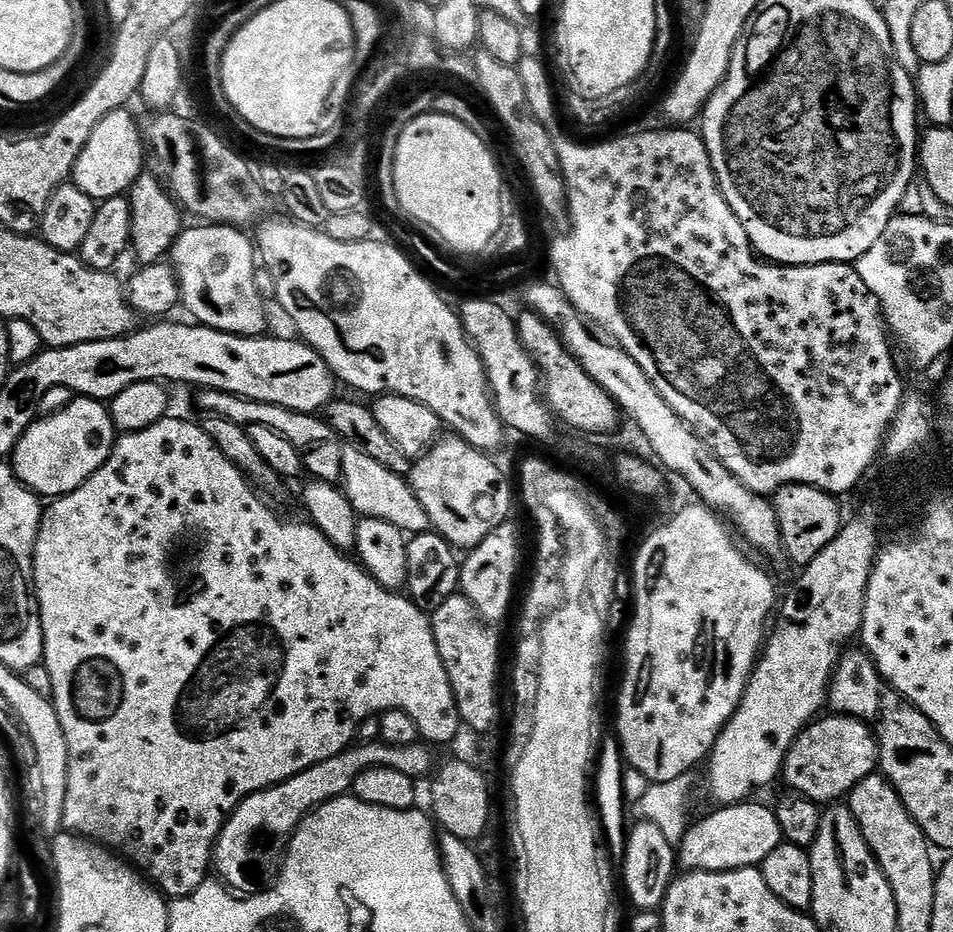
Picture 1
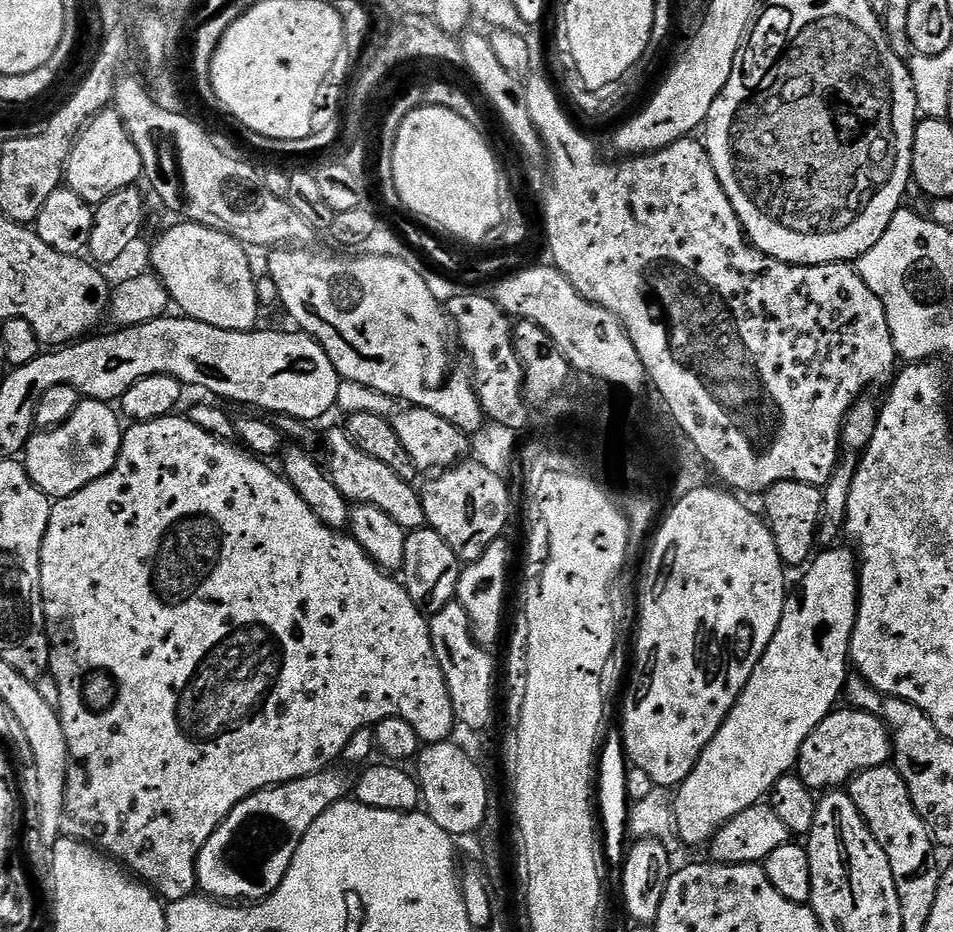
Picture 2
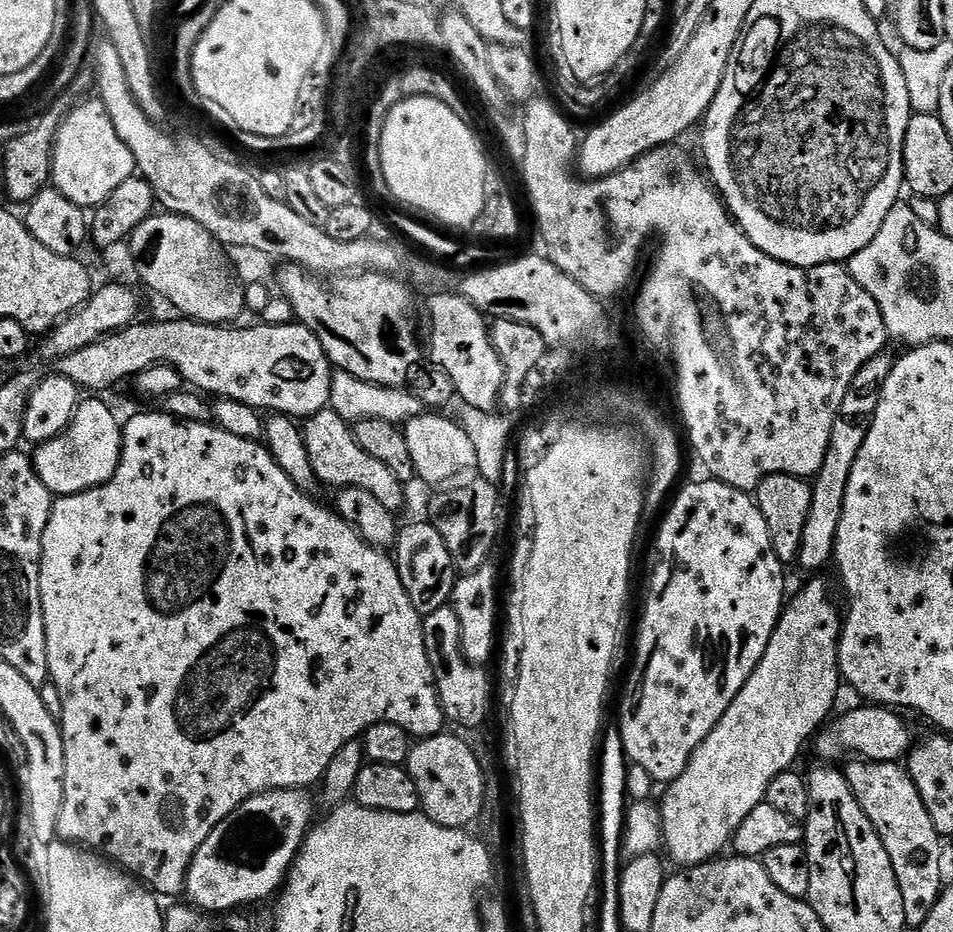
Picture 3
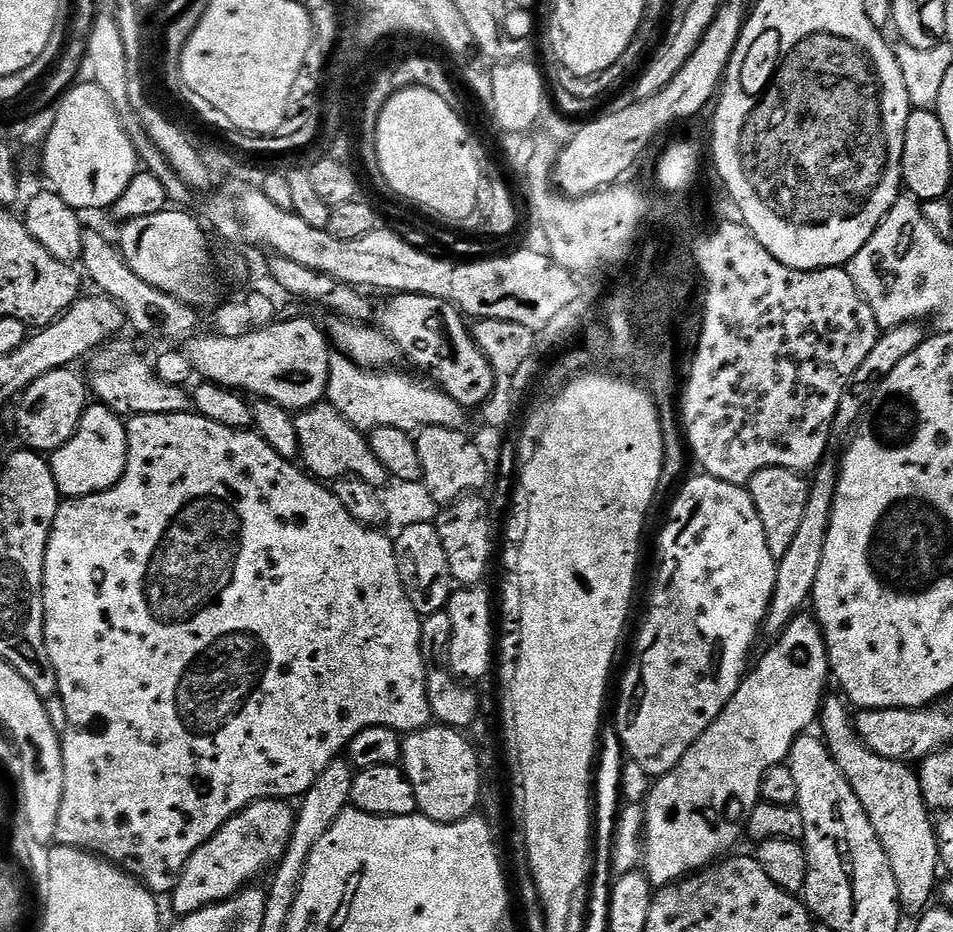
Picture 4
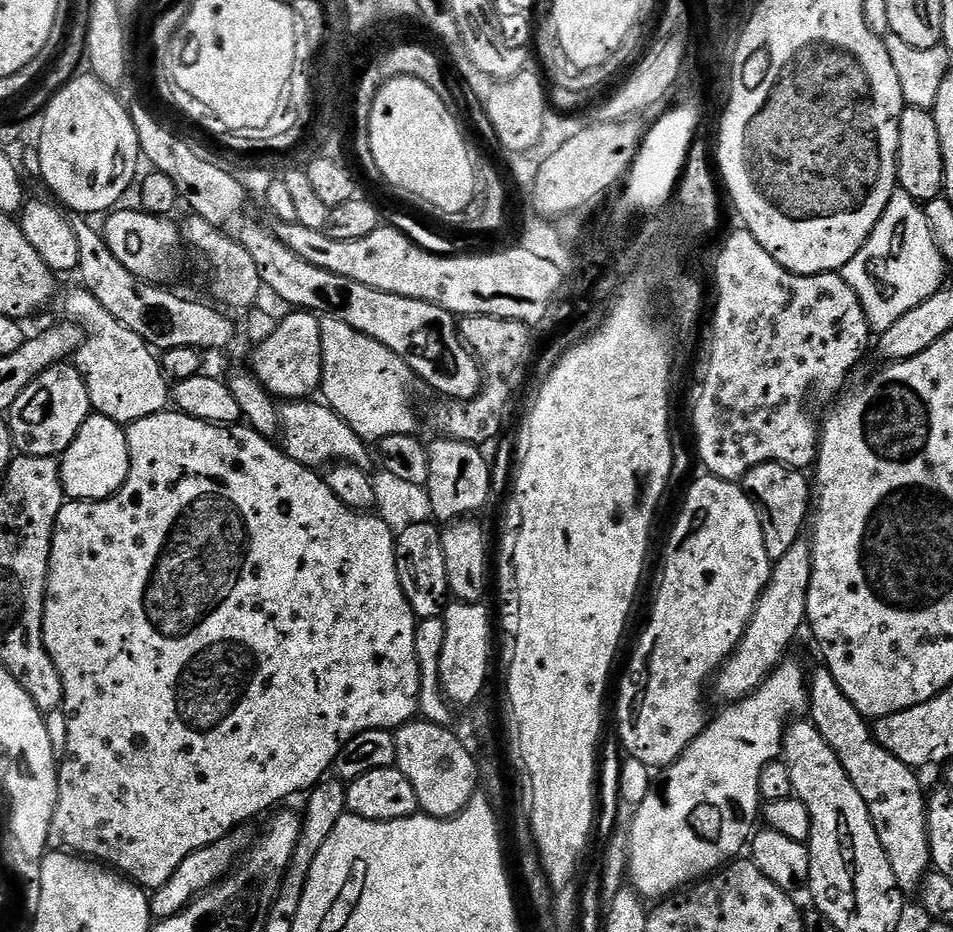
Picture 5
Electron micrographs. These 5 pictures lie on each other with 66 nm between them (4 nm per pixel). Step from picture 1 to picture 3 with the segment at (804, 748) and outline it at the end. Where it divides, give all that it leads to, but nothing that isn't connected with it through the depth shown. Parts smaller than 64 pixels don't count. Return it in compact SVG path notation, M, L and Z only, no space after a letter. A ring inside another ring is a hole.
M887 706L864 707L868 708L852 708L845 716L837 715L820 729L815 737L814 745L816 744L817 754L824 759L821 761L840 762L845 758L863 758L894 764L905 759L911 751L912 741L910 742L908 724L900 717L903 715ZM843 756L848 757L843 758Z

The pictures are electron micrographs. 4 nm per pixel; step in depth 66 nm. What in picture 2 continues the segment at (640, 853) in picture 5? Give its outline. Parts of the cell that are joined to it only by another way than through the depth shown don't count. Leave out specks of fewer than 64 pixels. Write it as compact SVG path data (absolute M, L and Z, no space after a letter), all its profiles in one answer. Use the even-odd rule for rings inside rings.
M841 546L829 547L827 550L824 550L821 556L819 553L819 555L807 565L806 571L808 571L808 573L801 578L800 585L796 588L796 593L794 593L793 596L791 593L784 601L782 622L778 622L778 630L774 634L774 638L770 638L770 642L766 646L766 650L762 654L758 666L754 666L754 674L750 674L750 678L746 682L742 694L734 702L734 706L730 710L730 714L722 722L718 734L714 734L712 741L702 750L702 754L698 758L694 770L680 783L680 787L675 789L674 811L676 813L676 829L678 830L681 840L683 840L685 844L689 846L695 846L695 844L707 845L723 824L730 822L738 814L742 814L742 810L746 810L750 806L761 803L761 801L767 797L768 791L774 786L774 782L778 782L778 778L789 775L789 773L795 769L796 761L800 758L800 747L802 746L802 742L806 742L806 738L810 738L812 731L837 707L836 699L838 699L839 696L841 699L850 675L852 631L856 625L856 611L860 605L860 577L858 575L857 557L854 555L851 547L848 547L849 549L840 547Z

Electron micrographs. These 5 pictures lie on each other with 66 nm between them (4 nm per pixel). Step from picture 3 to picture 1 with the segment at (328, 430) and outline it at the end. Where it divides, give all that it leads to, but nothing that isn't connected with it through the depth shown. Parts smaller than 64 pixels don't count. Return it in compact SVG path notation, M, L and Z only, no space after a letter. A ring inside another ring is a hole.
M345 447L342 454L342 487L357 516L390 522L390 526L398 526L398 530L406 534L429 531L426 510L422 510L422 502L418 502L416 492L407 479L394 474L394 470L386 470L382 462L362 454L362 450Z

